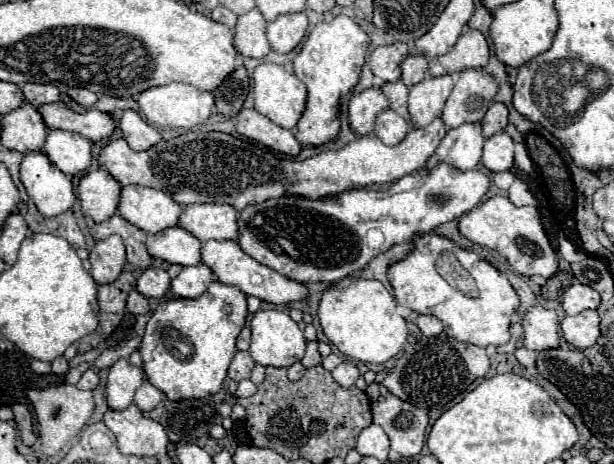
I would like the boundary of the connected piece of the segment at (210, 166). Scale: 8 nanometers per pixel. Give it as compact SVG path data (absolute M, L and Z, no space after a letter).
M436 118L426 128L410 130L406 138L394 146L386 146L380 138L368 134L354 138L340 150L326 150L312 158L296 160L278 156L272 148L248 138L234 138L224 132L186 132L182 136L162 140L144 152L134 152L126 140L114 140L102 148L98 160L116 180L120 180L122 186L140 184L156 188L172 194L172 198L184 206L214 202L232 204L240 212L250 204L288 194L320 200L362 186L396 182L398 178L420 170L444 134L446 126L442 118Z

